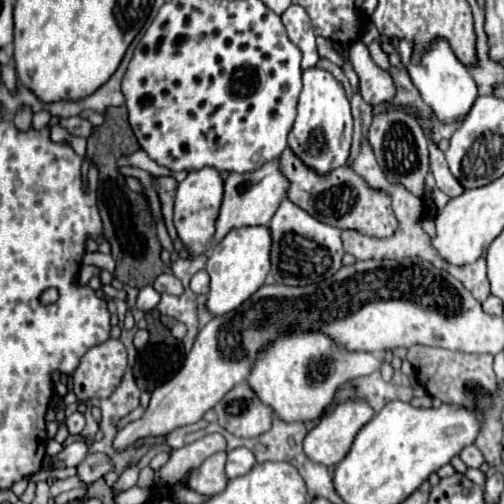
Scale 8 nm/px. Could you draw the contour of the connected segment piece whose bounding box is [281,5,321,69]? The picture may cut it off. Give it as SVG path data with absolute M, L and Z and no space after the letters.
M289 5L289 9L281 15L281 19L283 19L283 25L287 29L289 39L303 53L301 67L303 69L315 67L321 57L319 57L319 51L315 45L315 35L313 35L313 27L311 27L311 19L309 19L307 11L301 5Z

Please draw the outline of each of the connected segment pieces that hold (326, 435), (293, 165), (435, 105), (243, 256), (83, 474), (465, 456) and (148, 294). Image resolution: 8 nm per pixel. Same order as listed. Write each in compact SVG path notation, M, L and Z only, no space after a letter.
M347 401L343 405L335 405L321 421L317 427L313 427L305 441L303 441L303 447L305 447L305 455L315 461L315 463L321 463L325 467L335 467L339 461L345 459L345 455L349 453L351 445L353 445L353 439L355 435L361 431L361 427L365 427L371 417L373 417L373 409L365 403L365 401Z
M287 147L279 157L279 169L289 181L287 199L291 199L315 219L339 229L357 229L373 237L389 237L395 233L397 219L393 215L389 195L369 189L365 181L361 181L361 177L353 173L351 167L345 165L329 173L329 177L317 177L311 169L305 169L305 165L301 165L301 161L297 161L297 157L293 157L293 151Z
M439 37L433 39L423 49L419 63L411 63L411 57L413 57L413 51L415 51L415 43L413 41L401 39L397 49L399 49L399 57L405 63L413 83L417 85L417 89L419 89L419 93L423 97L423 101L435 111L437 119L441 123L463 119L465 113L471 109L471 105L477 99L477 87L475 87L475 81L473 81L469 69L455 57L449 41L447 39L439 39Z
M245 227L245 229L229 231L221 243L211 247L211 255L205 265L205 271L211 277L207 303L205 303L207 311L219 317L237 309L263 285L269 273L269 267L271 265L269 265L269 229L267 227Z
M89 453L85 457L85 461L81 461L81 465L77 467L77 473L79 473L81 481L93 483L93 481L101 479L105 473L109 473L111 469L113 469L113 465L111 465L107 455L103 455L103 453Z
M467 445L461 453L459 453L461 461L467 465L467 467L481 467L483 463L483 455L481 451L475 447L475 445Z
M147 285L147 287L143 287L143 289L139 291L137 301L135 301L135 307L137 307L139 311L151 311L157 303L159 303L159 293L157 293L151 285Z

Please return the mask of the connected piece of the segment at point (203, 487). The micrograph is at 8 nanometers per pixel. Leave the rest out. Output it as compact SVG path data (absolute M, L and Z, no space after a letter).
M213 453L203 461L201 467L193 469L189 475L189 489L201 493L201 495L217 495L225 489L227 477L225 477L225 453Z

